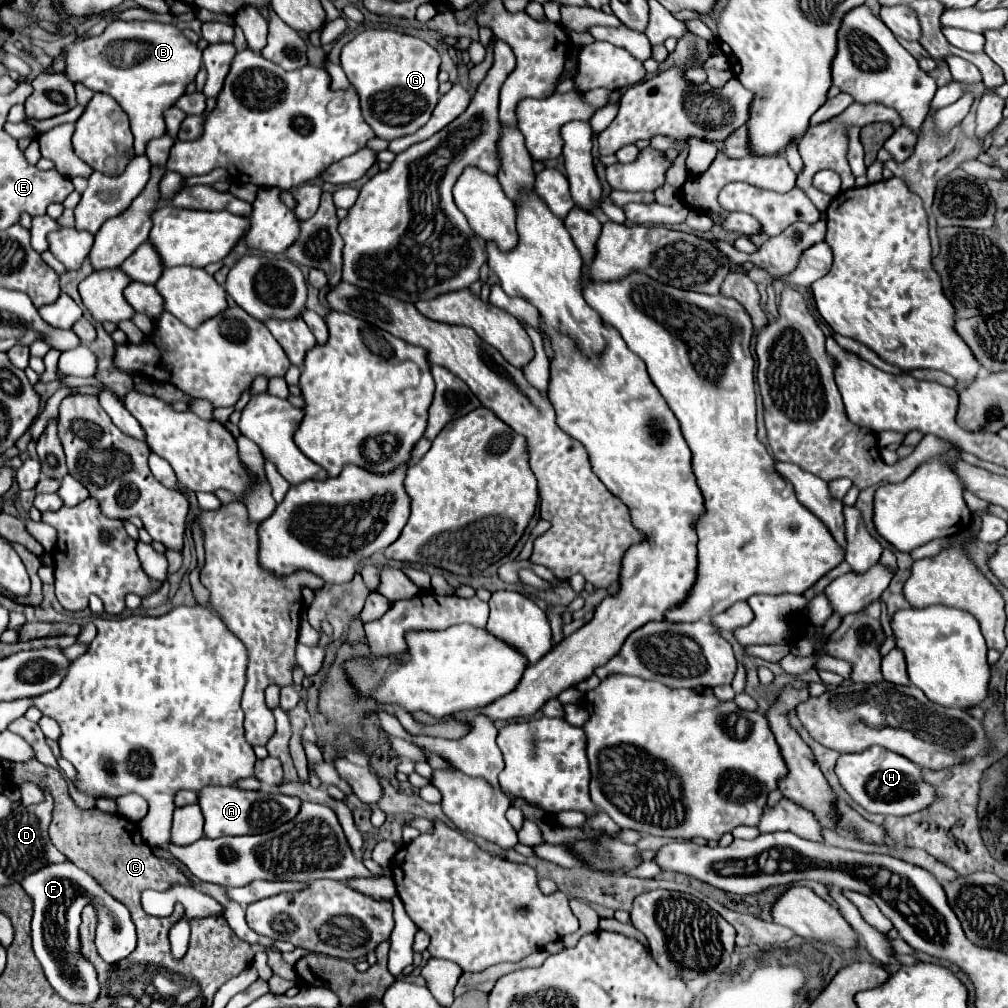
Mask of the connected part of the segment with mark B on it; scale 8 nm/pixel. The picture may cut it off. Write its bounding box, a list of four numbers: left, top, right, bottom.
[61,20,201,154]

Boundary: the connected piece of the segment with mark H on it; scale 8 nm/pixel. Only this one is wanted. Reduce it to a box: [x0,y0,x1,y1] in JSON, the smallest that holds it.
[835,746,935,816]

